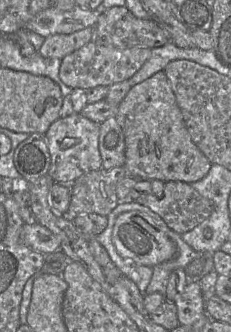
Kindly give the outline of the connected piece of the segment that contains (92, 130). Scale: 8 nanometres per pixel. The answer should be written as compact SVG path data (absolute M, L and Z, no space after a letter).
M80 113L59 118L53 122L45 133L51 155L48 175L55 182L70 185L82 175L101 169L99 133L100 124L93 122Z

